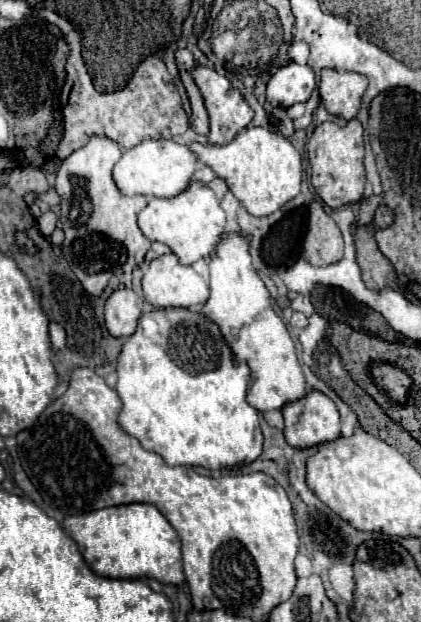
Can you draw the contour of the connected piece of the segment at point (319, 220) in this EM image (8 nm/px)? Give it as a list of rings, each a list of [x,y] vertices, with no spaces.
[[[318,200],[310,202],[310,220],[304,240],[304,256],[314,266],[328,266],[342,258],[344,242],[338,224],[324,212]]]

